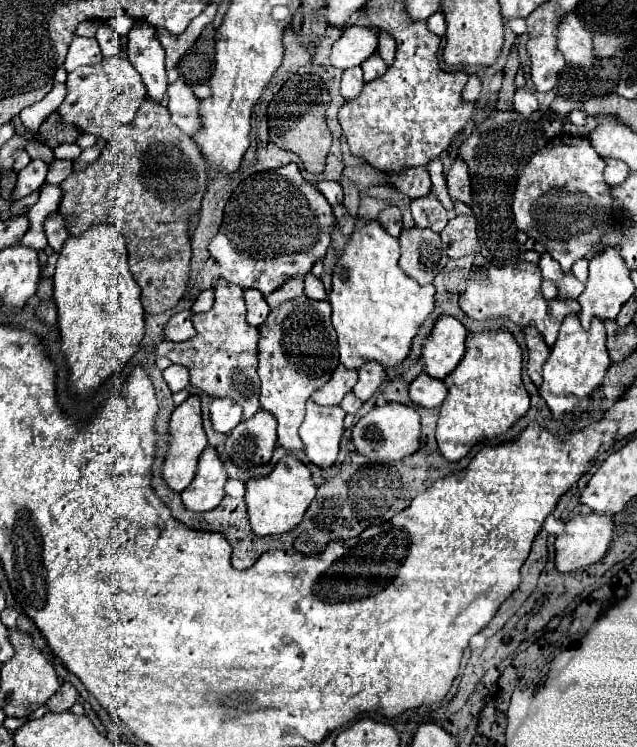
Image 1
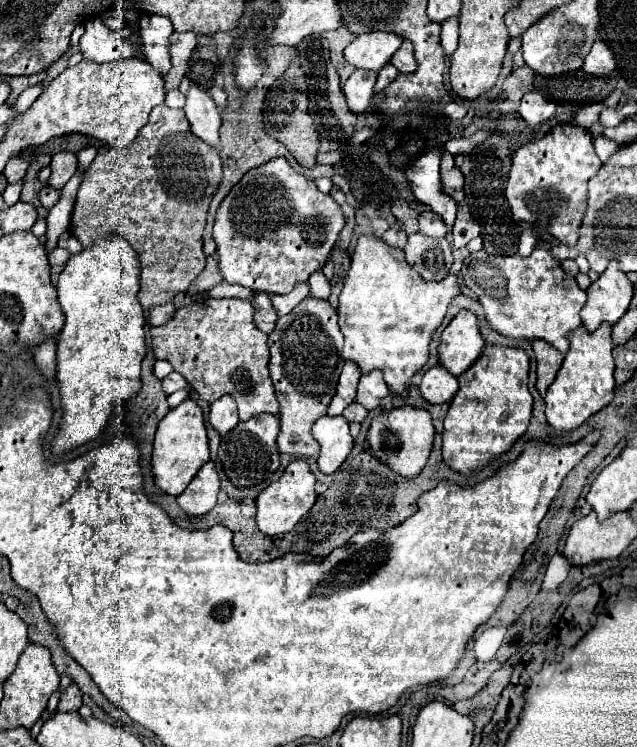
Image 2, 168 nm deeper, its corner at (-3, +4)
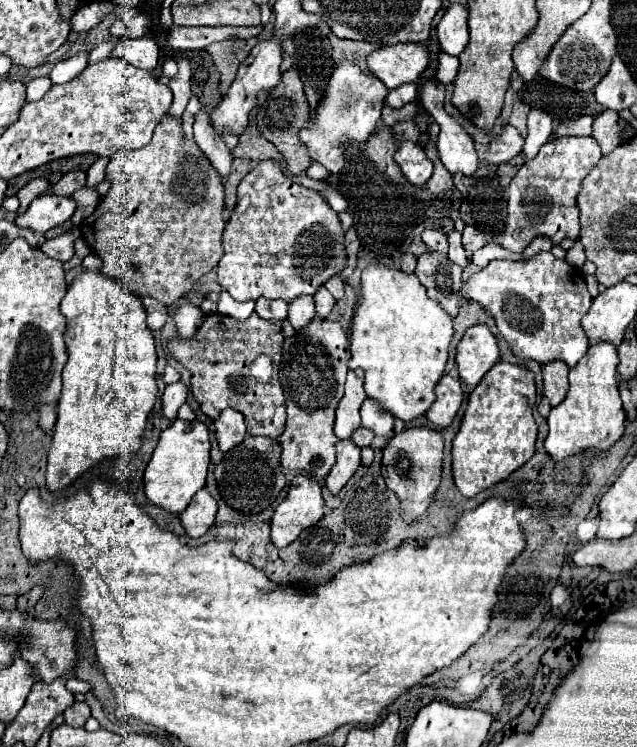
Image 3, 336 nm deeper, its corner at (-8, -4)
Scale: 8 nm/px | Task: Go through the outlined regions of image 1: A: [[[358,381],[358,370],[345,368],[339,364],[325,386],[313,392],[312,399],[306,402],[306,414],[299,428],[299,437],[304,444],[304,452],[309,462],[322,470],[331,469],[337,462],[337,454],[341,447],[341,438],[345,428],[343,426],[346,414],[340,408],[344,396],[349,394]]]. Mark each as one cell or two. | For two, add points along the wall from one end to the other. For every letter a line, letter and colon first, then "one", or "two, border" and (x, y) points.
A: two, border (312, 398), (321, 405), (339, 406)

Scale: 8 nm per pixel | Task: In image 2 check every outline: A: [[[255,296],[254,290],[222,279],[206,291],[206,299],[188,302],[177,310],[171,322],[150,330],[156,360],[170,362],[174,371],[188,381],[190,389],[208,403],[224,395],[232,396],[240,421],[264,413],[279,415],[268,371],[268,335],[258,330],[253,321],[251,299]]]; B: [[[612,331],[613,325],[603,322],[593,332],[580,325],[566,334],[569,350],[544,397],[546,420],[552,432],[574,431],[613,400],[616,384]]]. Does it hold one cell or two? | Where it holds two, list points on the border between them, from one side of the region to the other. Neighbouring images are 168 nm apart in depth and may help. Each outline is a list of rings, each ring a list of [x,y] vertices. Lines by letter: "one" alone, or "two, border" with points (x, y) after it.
A: two, border (206, 299), (240, 297), (250, 300)
B: one

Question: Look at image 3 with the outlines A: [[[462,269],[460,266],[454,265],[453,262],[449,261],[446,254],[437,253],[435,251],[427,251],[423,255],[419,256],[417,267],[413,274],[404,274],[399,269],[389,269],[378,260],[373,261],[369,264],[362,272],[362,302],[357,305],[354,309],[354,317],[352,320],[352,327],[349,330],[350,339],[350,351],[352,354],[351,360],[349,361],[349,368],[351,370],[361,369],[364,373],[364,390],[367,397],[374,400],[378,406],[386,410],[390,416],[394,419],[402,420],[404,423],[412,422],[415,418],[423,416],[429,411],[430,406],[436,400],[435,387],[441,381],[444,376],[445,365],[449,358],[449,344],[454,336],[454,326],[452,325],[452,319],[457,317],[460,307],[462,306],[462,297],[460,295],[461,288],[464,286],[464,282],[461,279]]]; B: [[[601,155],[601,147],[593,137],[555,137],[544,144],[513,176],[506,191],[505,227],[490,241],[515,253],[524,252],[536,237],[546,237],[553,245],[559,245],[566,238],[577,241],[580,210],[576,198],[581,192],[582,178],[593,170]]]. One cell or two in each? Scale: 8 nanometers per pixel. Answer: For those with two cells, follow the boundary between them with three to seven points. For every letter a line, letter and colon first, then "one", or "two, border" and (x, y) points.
A: two, border (414, 272), (425, 288), (426, 293), (440, 305), (451, 319)
B: one

